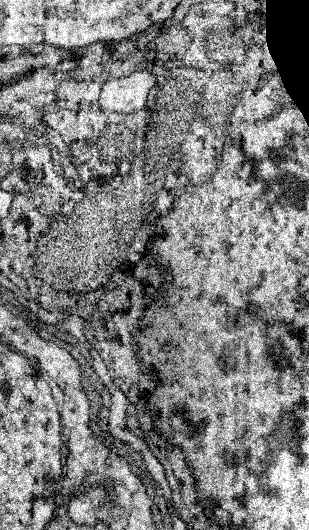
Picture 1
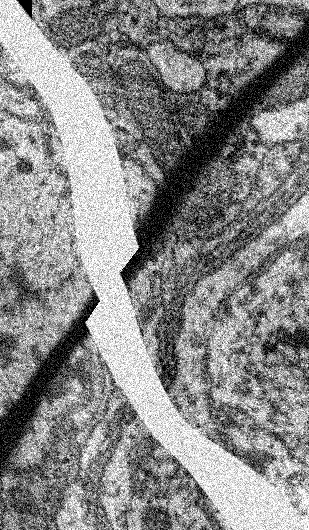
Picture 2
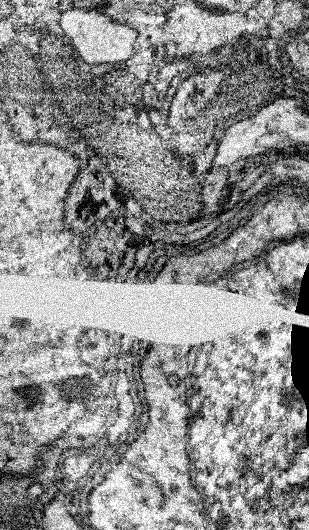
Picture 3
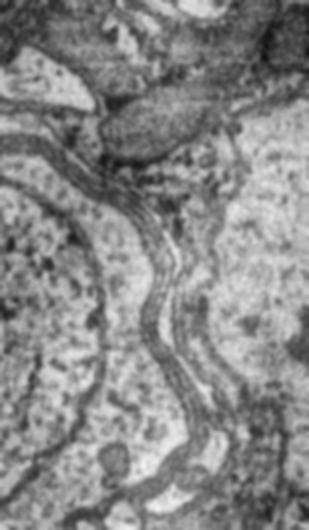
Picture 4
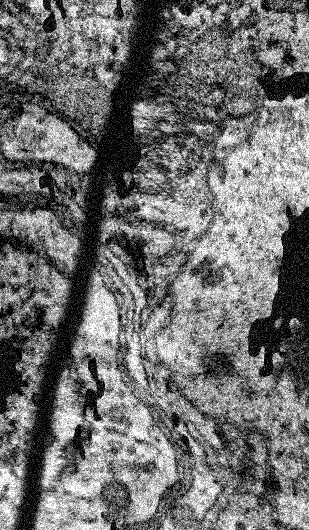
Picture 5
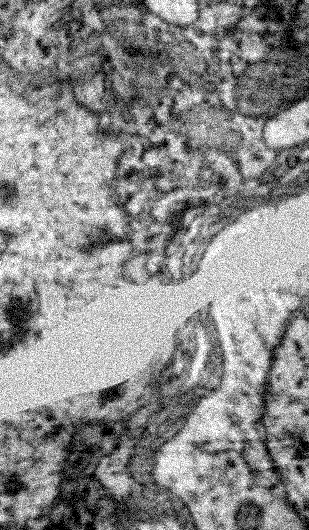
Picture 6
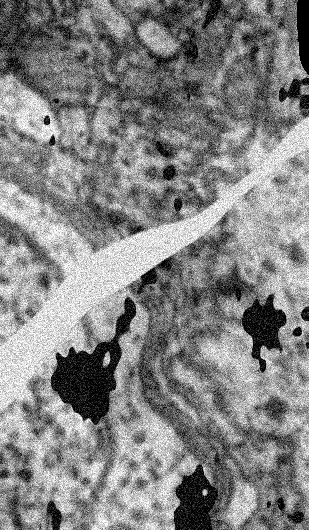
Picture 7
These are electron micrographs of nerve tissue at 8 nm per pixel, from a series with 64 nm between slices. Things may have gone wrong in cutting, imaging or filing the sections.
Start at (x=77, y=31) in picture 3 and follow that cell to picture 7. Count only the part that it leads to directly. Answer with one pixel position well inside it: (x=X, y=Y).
(x=156, y=36)

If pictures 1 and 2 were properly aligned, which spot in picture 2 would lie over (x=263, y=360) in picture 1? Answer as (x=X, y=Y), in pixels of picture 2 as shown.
(x=21, y=350)

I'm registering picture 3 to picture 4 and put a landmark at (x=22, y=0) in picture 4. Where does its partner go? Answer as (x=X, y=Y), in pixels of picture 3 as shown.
(x=290, y=62)

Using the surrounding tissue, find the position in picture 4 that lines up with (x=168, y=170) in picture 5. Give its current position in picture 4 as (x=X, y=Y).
(x=199, y=131)

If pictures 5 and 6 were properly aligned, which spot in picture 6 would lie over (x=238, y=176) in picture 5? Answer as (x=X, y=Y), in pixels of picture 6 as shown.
(x=85, y=138)

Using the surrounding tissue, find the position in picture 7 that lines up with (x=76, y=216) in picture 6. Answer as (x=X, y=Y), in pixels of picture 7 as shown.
(x=272, y=273)

